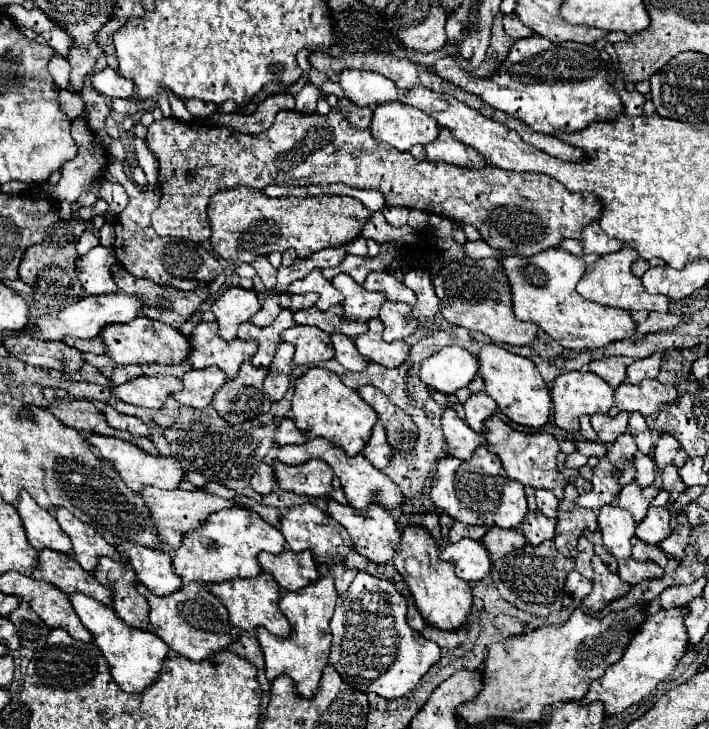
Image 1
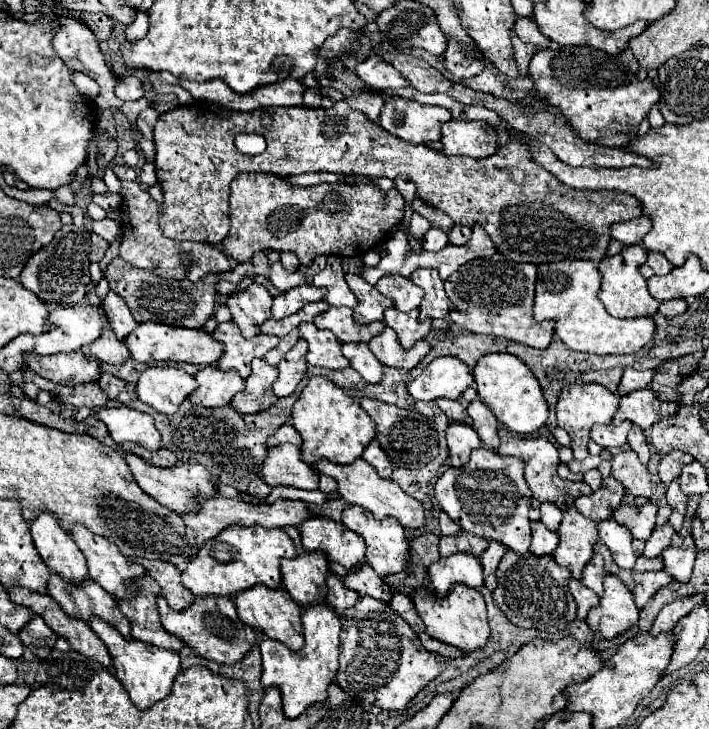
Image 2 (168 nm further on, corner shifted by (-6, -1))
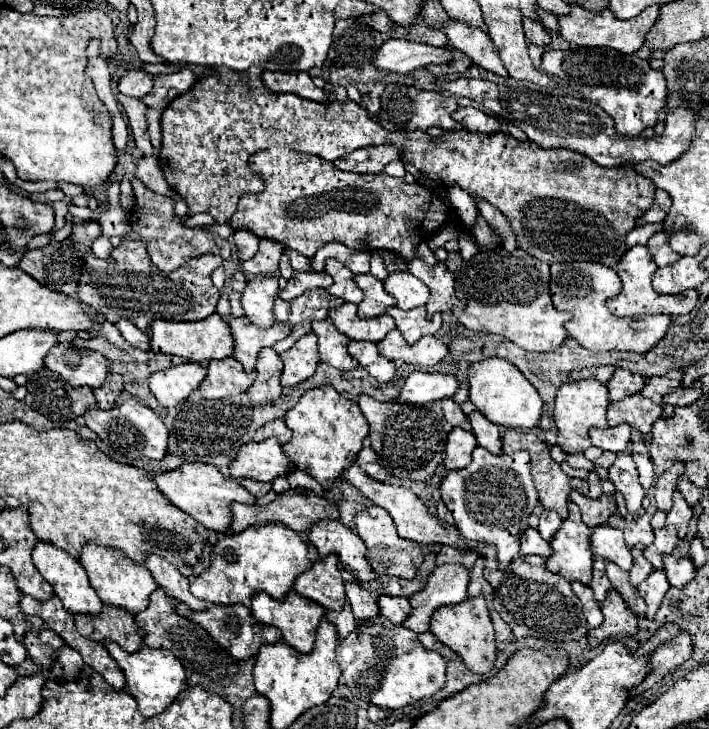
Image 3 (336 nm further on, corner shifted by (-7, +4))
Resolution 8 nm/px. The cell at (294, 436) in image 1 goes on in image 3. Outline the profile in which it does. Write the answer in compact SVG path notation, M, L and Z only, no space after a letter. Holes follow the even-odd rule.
M273 420L273 422L265 424L263 428L259 428L259 432L255 434L255 438L259 438L259 440L265 440L269 436L275 436L281 442L287 442L287 440L291 440L291 430L287 428L287 424L283 420Z

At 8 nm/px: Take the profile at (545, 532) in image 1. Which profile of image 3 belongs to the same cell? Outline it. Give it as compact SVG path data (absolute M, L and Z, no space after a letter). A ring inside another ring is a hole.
M527 528L523 532L523 540L521 540L521 554L539 554L539 556L551 556L553 548L547 540L541 538L537 528Z

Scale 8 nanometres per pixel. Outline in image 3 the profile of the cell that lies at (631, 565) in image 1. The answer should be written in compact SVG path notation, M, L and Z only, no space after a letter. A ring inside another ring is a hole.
M661 568L661 570L653 570L653 572L637 586L637 590L639 590L641 598L647 602L647 614L645 614L645 616L647 616L649 620L653 620L653 618L655 618L655 612L657 612L657 608L659 608L663 596L665 596L665 592L669 590L669 582L667 582L667 576L665 576L663 568Z

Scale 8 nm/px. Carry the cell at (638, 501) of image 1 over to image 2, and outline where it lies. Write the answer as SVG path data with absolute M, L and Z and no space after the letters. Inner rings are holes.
M646 503L642 507L630 507L630 505L620 505L616 511L614 511L614 521L618 521L620 525L626 525L632 533L634 539L642 539L642 541L648 541L650 539L650 533L654 531L656 523L656 511L658 507L654 503Z

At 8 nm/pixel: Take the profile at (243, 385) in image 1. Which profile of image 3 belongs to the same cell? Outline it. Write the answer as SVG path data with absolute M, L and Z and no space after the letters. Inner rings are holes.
M263 348L259 352L255 370L257 370L257 380L249 386L247 396L255 404L275 402L281 396L279 376L283 370L283 362L281 362L279 354L275 354L271 348Z

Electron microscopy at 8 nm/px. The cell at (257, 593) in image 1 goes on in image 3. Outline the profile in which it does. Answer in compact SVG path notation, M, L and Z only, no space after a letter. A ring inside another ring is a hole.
M293 590L287 592L287 596L283 600L275 600L275 598L267 596L265 592L257 592L255 596L251 596L251 606L249 608L251 608L251 616L255 620L279 628L281 634L283 634L283 642L287 642L289 646L293 646L301 654L311 652L313 640L315 640L315 630L317 630L319 622L325 616L325 610L319 604L315 604L313 600L307 600L307 598L299 596Z

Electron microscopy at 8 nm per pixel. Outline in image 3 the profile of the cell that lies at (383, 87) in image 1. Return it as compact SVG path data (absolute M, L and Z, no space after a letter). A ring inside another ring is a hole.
M387 40L375 58L375 66L387 72L411 74L419 66L445 64L451 60L451 54L443 48L417 44L409 40Z

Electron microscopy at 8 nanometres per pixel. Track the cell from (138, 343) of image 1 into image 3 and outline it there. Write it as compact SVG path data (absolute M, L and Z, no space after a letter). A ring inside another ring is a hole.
M211 314L207 320L199 322L167 322L167 320L153 320L149 328L149 346L153 352L163 354L177 354L191 362L209 362L209 360L223 360L233 354L233 336L217 314Z

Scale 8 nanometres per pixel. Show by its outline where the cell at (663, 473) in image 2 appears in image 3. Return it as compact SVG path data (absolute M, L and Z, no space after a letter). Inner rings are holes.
M675 462L657 480L657 484L655 484L655 500L657 500L659 510L663 510L663 512L671 510L671 496L673 496L673 490L675 490L675 482L683 472L685 472L685 462Z

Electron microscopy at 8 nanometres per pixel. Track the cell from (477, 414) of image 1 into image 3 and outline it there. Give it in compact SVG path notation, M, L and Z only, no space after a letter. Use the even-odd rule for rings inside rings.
M473 412L471 416L471 426L473 426L473 434L479 442L479 446L487 448L491 454L501 454L501 432L499 428L489 422L481 412Z

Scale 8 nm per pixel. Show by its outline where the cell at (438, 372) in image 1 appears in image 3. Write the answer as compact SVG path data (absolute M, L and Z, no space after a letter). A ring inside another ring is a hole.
M411 372L401 388L399 402L425 404L425 402L443 400L443 398L453 398L457 388L459 388L459 382L453 374Z

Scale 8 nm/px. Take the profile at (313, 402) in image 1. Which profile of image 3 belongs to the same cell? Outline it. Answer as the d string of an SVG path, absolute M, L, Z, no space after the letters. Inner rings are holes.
M331 384L307 390L285 414L285 424L291 428L293 438L289 444L283 444L283 450L295 460L299 470L313 476L325 490L357 458L369 436L369 424L357 402L343 398Z

